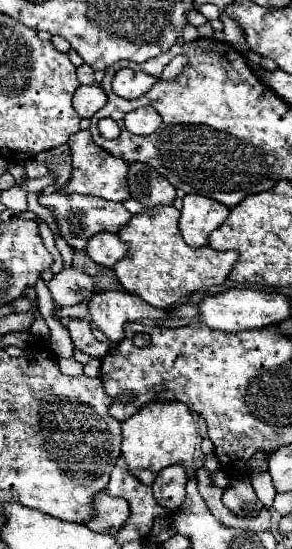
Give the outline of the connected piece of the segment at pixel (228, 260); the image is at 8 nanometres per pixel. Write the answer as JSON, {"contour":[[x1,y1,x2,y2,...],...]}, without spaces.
{"contour":[[153,207,135,215,133,221,119,231,119,237,129,243,129,253,113,267,113,271,125,291,141,295,157,309,175,309,187,301,191,293,223,285,233,265,239,261,237,251,221,253,211,247,193,249,185,245,177,227,177,215,179,211,175,207]]}

